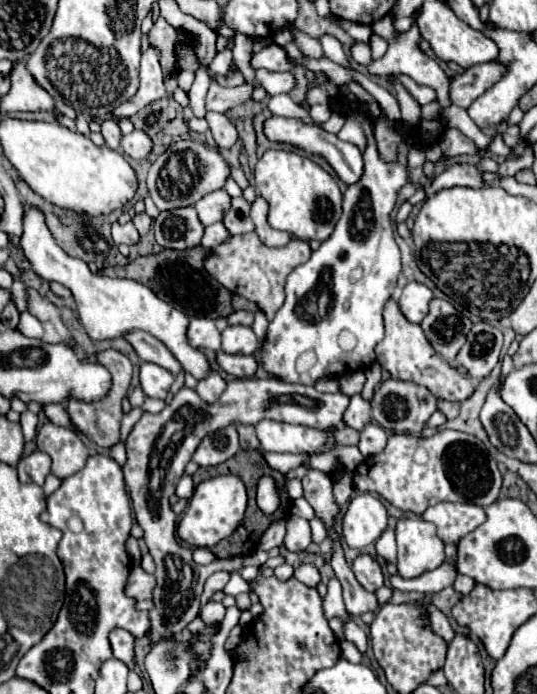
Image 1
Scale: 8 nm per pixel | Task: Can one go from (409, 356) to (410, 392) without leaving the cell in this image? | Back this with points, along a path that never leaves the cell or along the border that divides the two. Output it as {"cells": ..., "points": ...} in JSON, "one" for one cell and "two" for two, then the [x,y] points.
{"cells":"two","points":[[388,376],[426,387],[438,398]]}

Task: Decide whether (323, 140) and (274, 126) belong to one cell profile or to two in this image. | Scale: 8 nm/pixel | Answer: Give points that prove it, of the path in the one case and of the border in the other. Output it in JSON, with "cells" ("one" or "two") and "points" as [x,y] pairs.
{"cells":"one","points":[[298,138]]}

